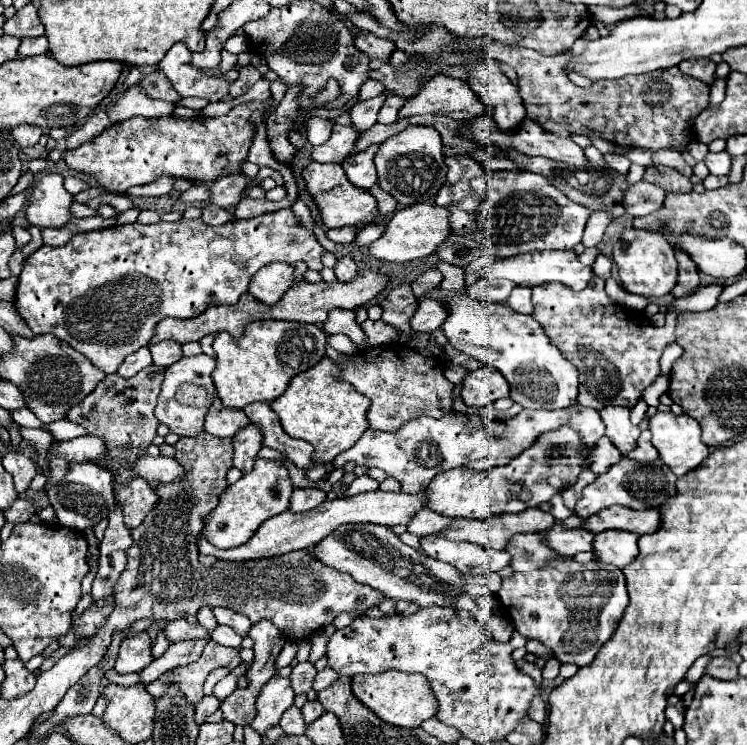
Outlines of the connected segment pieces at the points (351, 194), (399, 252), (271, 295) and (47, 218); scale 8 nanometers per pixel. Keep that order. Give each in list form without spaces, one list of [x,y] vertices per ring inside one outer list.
[[[311,162],[305,170],[303,170],[303,178],[307,184],[307,192],[313,196],[313,200],[319,206],[321,218],[325,222],[327,228],[343,228],[343,226],[369,226],[375,224],[379,218],[379,210],[377,210],[377,200],[373,198],[371,192],[365,192],[357,186],[353,186],[341,164],[319,164],[319,162]]]
[[[417,204],[417,206],[407,206],[399,212],[393,214],[389,220],[383,236],[369,248],[369,252],[377,260],[387,260],[387,262],[411,262],[425,258],[433,254],[445,238],[451,236],[451,224],[449,224],[449,210],[435,206],[435,204]]]
[[[273,262],[263,266],[255,278],[251,278],[247,294],[257,298],[265,306],[273,306],[289,290],[293,282],[293,266],[283,262]]]
[[[47,174],[33,188],[25,218],[39,228],[63,228],[75,218],[71,214],[71,204],[73,196],[63,188],[63,176]]]

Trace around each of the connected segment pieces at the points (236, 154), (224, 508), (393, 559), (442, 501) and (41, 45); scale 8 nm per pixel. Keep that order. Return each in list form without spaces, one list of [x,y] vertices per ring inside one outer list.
[[[271,100],[267,102],[243,102],[235,106],[227,116],[219,118],[193,118],[193,120],[181,120],[175,116],[163,116],[163,118],[129,118],[125,122],[111,124],[107,130],[103,130],[99,136],[93,140],[81,144],[75,150],[67,150],[63,154],[63,160],[69,168],[85,172],[93,176],[103,188],[125,194],[131,186],[137,184],[149,184],[155,182],[159,176],[169,174],[173,178],[187,178],[187,180],[199,180],[199,182],[211,182],[219,176],[239,172],[241,162],[247,156],[247,150],[251,146],[251,134],[253,134],[253,124],[249,122],[249,116],[255,110],[267,110]]]
[[[257,458],[249,474],[243,474],[235,484],[227,486],[225,494],[219,496],[219,504],[213,510],[213,518],[205,524],[205,534],[217,548],[233,548],[247,542],[255,530],[271,516],[289,510],[289,498],[293,484],[287,468],[279,460]]]
[[[379,524],[339,526],[315,546],[315,556],[323,564],[339,572],[347,572],[357,582],[383,592],[387,598],[407,600],[421,608],[455,606],[457,596],[465,592],[465,578],[459,570],[447,562],[423,554],[421,550],[405,546],[399,536],[391,532],[391,528]]]
[[[561,426],[559,430],[537,436],[537,440],[527,450],[523,450],[505,466],[495,466],[487,472],[461,466],[437,474],[437,478],[433,478],[433,482],[427,486],[429,508],[453,518],[461,516],[477,520],[491,518],[493,514],[505,514],[505,508],[515,508],[515,512],[521,512],[549,502],[553,494],[573,486],[579,474],[587,468],[587,456],[589,448],[581,442],[579,434],[571,426]]]
[[[45,36],[39,38],[23,38],[19,46],[19,56],[39,56],[39,54],[49,54],[49,44]]]

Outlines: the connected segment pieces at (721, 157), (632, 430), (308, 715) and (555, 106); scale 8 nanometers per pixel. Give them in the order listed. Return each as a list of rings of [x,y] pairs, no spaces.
[[[709,152],[707,158],[705,158],[705,164],[707,164],[707,168],[709,168],[711,174],[717,174],[717,176],[729,174],[729,168],[731,168],[731,156],[729,156],[727,152],[717,152],[717,154]]]
[[[605,406],[601,412],[601,420],[607,428],[605,436],[621,450],[625,456],[633,446],[637,446],[637,438],[641,436],[639,426],[635,426],[629,416],[631,408],[621,408],[621,406]]]
[[[315,700],[315,702],[305,702],[305,706],[301,708],[301,712],[303,712],[303,718],[305,718],[307,724],[315,722],[321,714],[325,714],[325,710],[323,710],[323,706],[321,706],[319,700]]]
[[[579,38],[575,40],[575,44],[554,56],[543,56],[531,48],[521,48],[521,46],[511,46],[499,40],[487,40],[485,52],[495,58],[495,60],[503,60],[509,66],[515,68],[517,76],[519,76],[519,90],[521,90],[521,98],[523,104],[527,108],[529,118],[537,118],[541,122],[541,126],[545,126],[545,130],[553,132],[553,134],[561,134],[561,136],[569,136],[569,134],[597,134],[613,144],[619,146],[627,146],[627,148],[667,148],[667,146],[685,146],[685,134],[689,128],[689,122],[709,106],[709,86],[705,82],[699,82],[691,76],[681,74],[681,70],[669,68],[669,70],[661,70],[661,72],[653,72],[653,74],[641,74],[641,76],[629,76],[629,78],[617,78],[617,80],[597,80],[593,86],[589,88],[579,88],[575,86],[567,75],[567,65],[572,57],[578,57],[585,52],[587,48],[587,38]]]

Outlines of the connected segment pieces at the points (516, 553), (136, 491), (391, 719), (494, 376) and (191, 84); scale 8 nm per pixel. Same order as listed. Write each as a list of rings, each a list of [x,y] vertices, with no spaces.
[[[515,534],[507,546],[511,558],[511,568],[517,572],[537,570],[557,558],[563,558],[553,548],[549,548],[541,534]]]
[[[135,478],[129,486],[115,484],[115,498],[123,504],[125,526],[129,530],[137,528],[159,502],[159,494],[143,478]]]
[[[381,672],[381,674],[355,674],[351,678],[351,688],[357,700],[361,700],[369,710],[373,710],[381,720],[393,726],[417,728],[423,720],[433,718],[437,712],[437,700],[431,692],[429,680],[423,674],[411,672]]]
[[[481,366],[479,370],[469,372],[467,378],[463,380],[461,398],[467,406],[483,408],[507,396],[509,396],[509,384],[499,374],[499,370],[493,370],[493,366]]]
[[[175,44],[165,58],[157,64],[157,72],[165,74],[171,86],[179,92],[179,96],[197,96],[207,102],[219,102],[227,98],[231,80],[225,80],[225,74],[203,72],[201,68],[191,64],[191,52],[185,44]]]

